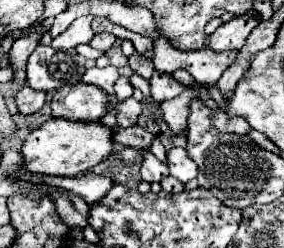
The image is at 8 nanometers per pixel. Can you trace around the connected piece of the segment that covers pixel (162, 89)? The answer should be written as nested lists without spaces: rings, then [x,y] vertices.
[[[154,72],[154,76],[150,78],[150,92],[154,102],[160,104],[160,98],[176,98],[178,92],[186,90],[182,84],[178,84],[170,74],[160,74]]]

